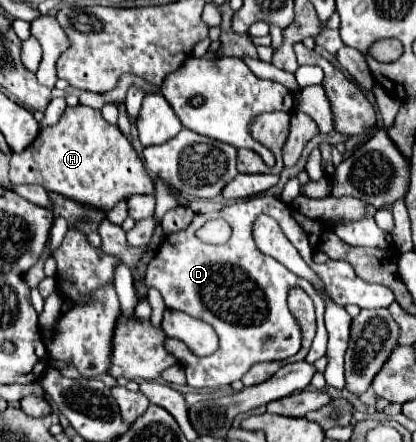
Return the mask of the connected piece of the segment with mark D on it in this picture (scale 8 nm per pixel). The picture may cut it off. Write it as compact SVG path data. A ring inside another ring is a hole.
M267 194L239 200L231 206L225 206L219 212L195 214L193 222L185 230L177 234L169 234L161 242L145 276L145 284L161 292L167 308L179 308L181 312L187 312L189 316L211 324L219 336L219 350L205 358L197 358L195 354L191 354L180 340L166 338L165 347L185 366L187 384L193 388L225 386L225 384L239 380L257 362L285 360L297 354L297 350L301 348L301 332L299 332L295 318L291 316L287 308L287 292L295 286L303 288L311 296L315 306L316 335L305 360L313 364L317 358L325 355L327 334L325 334L325 324L323 324L323 310L325 310L323 300L307 280L295 276L281 262L257 250L253 236L251 236L251 224L257 212L265 212L273 216L277 222L281 222L281 230L285 232L289 242L295 244L303 260L321 276L321 280L325 282L325 290L329 292L329 296L335 296L337 304L341 306L361 304L361 308L389 308L395 302L395 296L387 286L369 284L357 278L349 262L333 262L333 260L327 264L313 262L313 252L317 250L319 240L325 234L325 230L333 230L344 242L352 246L394 247L391 234L383 232L375 224L377 208L371 204L367 204L367 212L363 214L363 218L351 220L351 222L307 218L299 210ZM213 218L223 218L233 228L231 238L221 246L205 244L195 234L207 220L213 220Z

